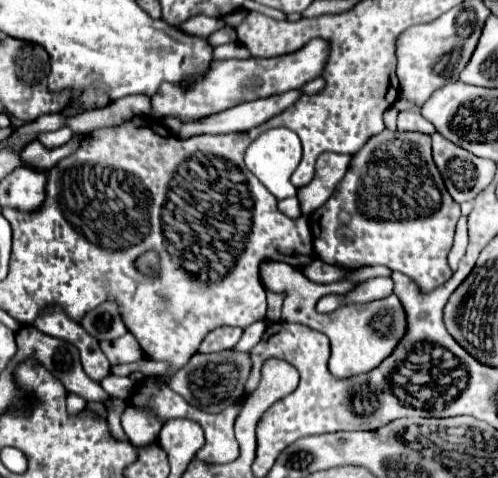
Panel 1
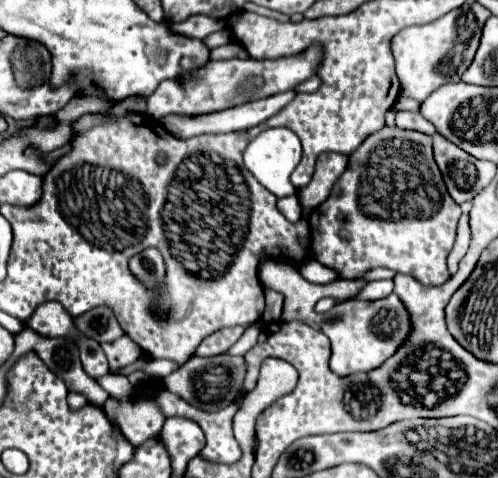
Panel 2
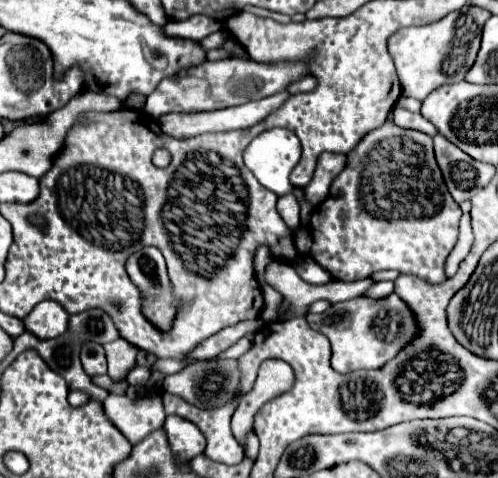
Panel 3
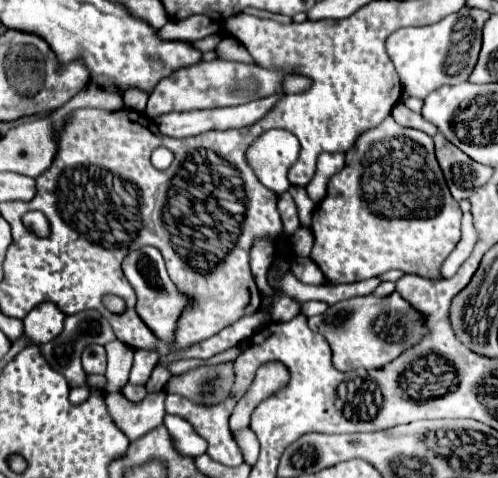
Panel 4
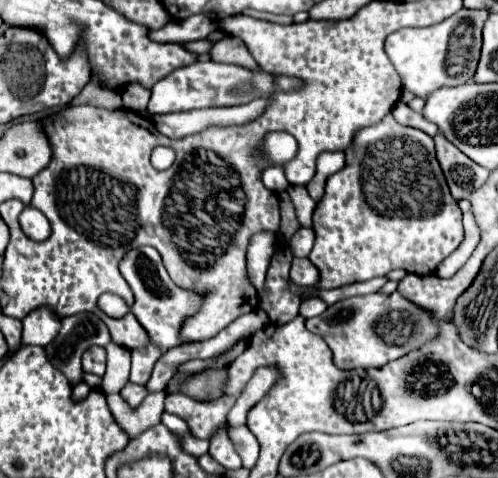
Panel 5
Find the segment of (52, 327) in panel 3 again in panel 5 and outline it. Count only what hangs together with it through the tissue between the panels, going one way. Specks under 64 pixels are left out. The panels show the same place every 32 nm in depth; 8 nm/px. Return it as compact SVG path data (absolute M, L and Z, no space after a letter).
M42 306L32 310L26 320L22 320L22 344L38 344L46 346L52 342L52 332L60 330L62 318L58 318L50 308Z

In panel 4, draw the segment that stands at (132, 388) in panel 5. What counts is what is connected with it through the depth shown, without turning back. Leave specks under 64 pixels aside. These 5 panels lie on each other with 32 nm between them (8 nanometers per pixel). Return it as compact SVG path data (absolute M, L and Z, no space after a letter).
M126 384L122 394L132 400L132 402L140 402L144 396L146 396L146 388L144 386L134 386L134 384Z

